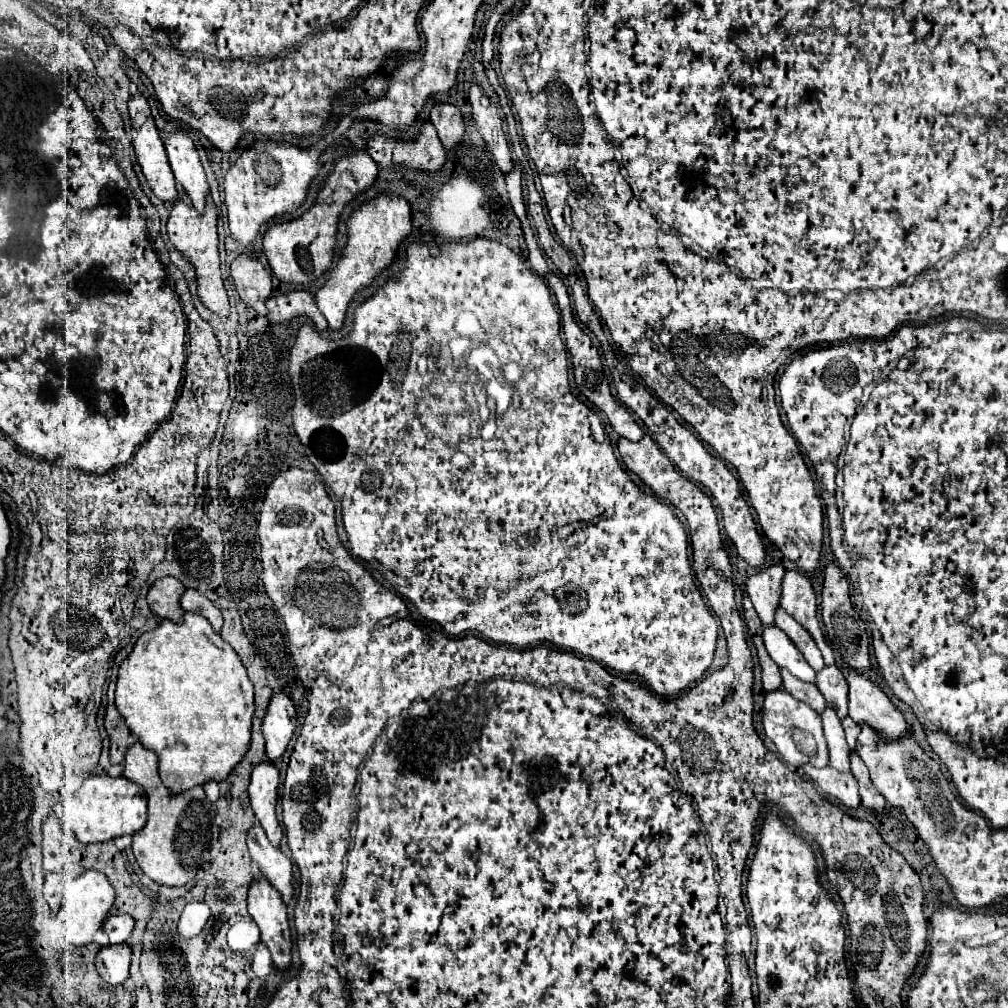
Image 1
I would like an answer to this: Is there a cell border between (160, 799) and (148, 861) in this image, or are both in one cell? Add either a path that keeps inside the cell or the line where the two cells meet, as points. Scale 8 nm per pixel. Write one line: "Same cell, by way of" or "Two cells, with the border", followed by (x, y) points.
Same cell, by way of (149, 830)

